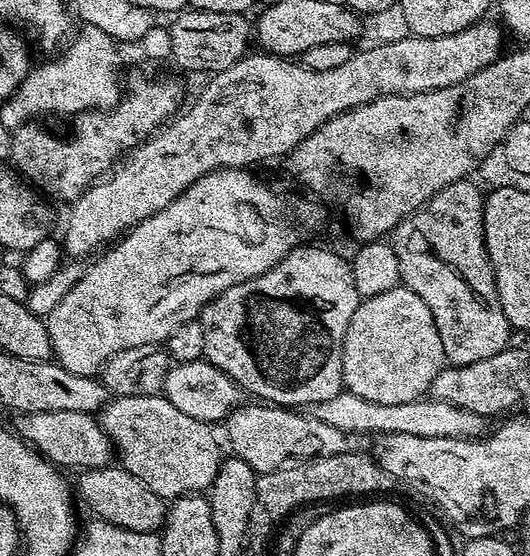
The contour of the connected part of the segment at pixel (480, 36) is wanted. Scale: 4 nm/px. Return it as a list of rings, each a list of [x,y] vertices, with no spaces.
[[[487,22],[474,23],[445,37],[421,37],[407,33],[404,39],[391,39],[388,43],[367,47],[364,51],[356,50],[349,61],[345,61],[345,65],[324,71],[314,71],[304,67],[302,62],[263,51],[243,56],[229,65],[229,69],[212,74],[206,80],[208,83],[204,85],[203,92],[196,97],[195,104],[187,112],[184,110],[176,114],[146,143],[140,143],[130,152],[114,174],[88,187],[80,199],[70,204],[71,216],[67,219],[67,228],[61,234],[64,252],[71,257],[94,256],[100,249],[126,235],[138,223],[153,217],[153,213],[165,209],[165,205],[181,197],[181,193],[185,193],[193,181],[205,177],[211,171],[222,171],[224,167],[251,169],[254,163],[263,163],[266,159],[282,160],[291,154],[293,148],[301,145],[305,137],[312,135],[318,127],[325,125],[325,121],[340,115],[342,111],[351,111],[377,97],[425,93],[463,83],[465,77],[473,77],[473,73],[493,65],[504,54],[504,28],[498,22]]]

